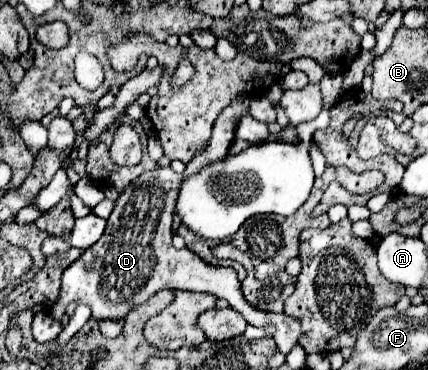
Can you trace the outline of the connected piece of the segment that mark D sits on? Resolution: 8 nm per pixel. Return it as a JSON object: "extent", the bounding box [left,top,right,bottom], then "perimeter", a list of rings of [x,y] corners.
{"extent":[53,96,301,354],"perimeter":[[[249,96],[233,98],[233,102],[219,114],[213,136],[205,150],[197,152],[197,156],[189,162],[187,170],[183,174],[175,174],[171,168],[155,168],[151,172],[143,172],[137,180],[133,180],[117,198],[117,204],[107,220],[105,236],[93,244],[93,248],[87,248],[65,272],[61,280],[61,292],[57,298],[57,304],[53,306],[53,316],[63,316],[63,310],[69,302],[87,304],[91,308],[93,320],[123,320],[129,310],[133,310],[137,304],[143,304],[151,294],[155,294],[161,288],[179,288],[189,292],[203,292],[213,294],[217,298],[223,298],[229,302],[229,306],[245,316],[245,320],[251,326],[267,328],[273,326],[275,334],[273,340],[277,348],[283,354],[289,354],[299,336],[301,336],[301,324],[289,314],[275,314],[275,312],[261,312],[259,308],[253,308],[243,298],[241,282],[237,280],[237,272],[229,266],[213,266],[203,262],[195,252],[183,248],[177,250],[171,244],[171,222],[177,206],[177,190],[181,188],[181,180],[189,176],[191,172],[197,172],[197,168],[203,168],[205,164],[221,160],[233,138],[237,122],[243,114],[249,110]]]}

